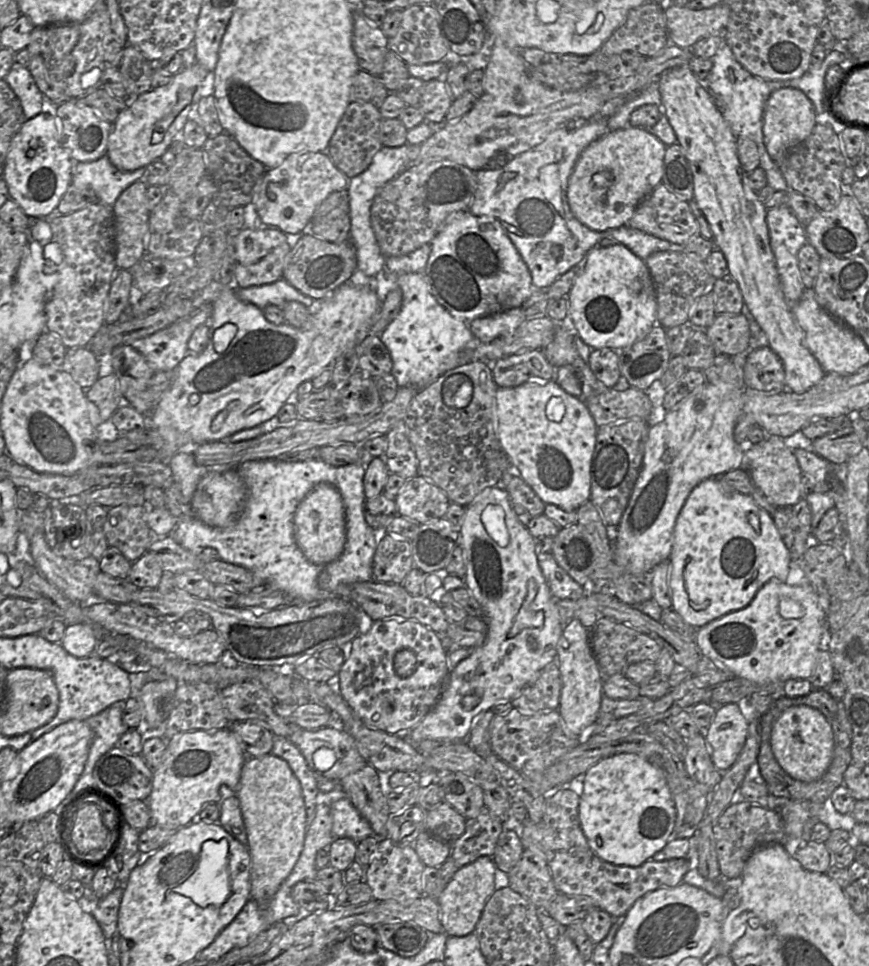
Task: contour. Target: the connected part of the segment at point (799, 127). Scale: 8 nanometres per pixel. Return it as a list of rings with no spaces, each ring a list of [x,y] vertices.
[[[792,87],[773,91],[765,104],[762,126],[769,156],[774,161],[780,161],[793,147],[810,136],[815,125],[815,108],[804,92]]]

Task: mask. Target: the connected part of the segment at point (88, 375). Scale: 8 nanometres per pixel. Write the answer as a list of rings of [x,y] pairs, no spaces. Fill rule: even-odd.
[[[88,347],[68,348],[61,367],[84,389],[100,377],[100,361]]]

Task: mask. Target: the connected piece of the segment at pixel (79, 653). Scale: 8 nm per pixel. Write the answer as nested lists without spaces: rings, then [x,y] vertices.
[[[70,624],[66,626],[60,643],[72,656],[86,658],[93,654],[96,646],[105,634],[107,633],[93,624]]]

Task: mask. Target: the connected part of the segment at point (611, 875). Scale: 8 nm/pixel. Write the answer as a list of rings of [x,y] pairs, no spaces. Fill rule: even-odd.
[[[575,785],[560,786],[545,793],[545,810],[539,823],[526,820],[519,827],[519,835],[523,848],[531,851],[542,851],[553,877],[557,890],[567,895],[591,899],[595,906],[605,910],[614,919],[622,919],[634,903],[647,893],[661,887],[673,887],[683,882],[684,875],[692,867],[690,857],[675,858],[670,860],[648,860],[641,866],[615,865],[600,858],[589,846],[588,841],[581,829],[579,821],[579,788]]]

